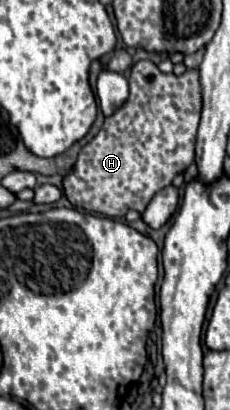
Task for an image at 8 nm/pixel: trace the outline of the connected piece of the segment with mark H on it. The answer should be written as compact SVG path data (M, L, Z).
M138 61L130 69L128 83L128 99L110 117L104 119L102 129L90 143L82 147L76 163L62 183L66 199L76 209L100 213L114 219L122 219L130 209L142 213L154 193L168 187L176 175L184 173L190 167L190 163L194 161L196 133L202 113L202 85L198 69L186 69L182 75L174 75L162 73L152 61Z

